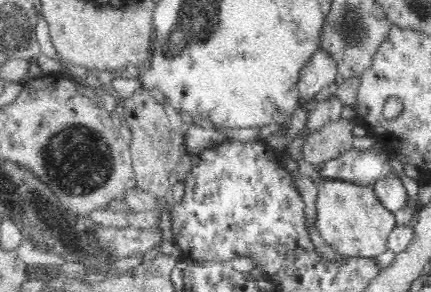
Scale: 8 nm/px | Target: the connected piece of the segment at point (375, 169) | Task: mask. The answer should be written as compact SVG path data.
M352 148L342 156L318 165L317 170L325 179L340 179L346 182L359 183L360 185L373 185L379 178L392 174L392 166L386 161L384 155L377 152L377 148L364 151Z

